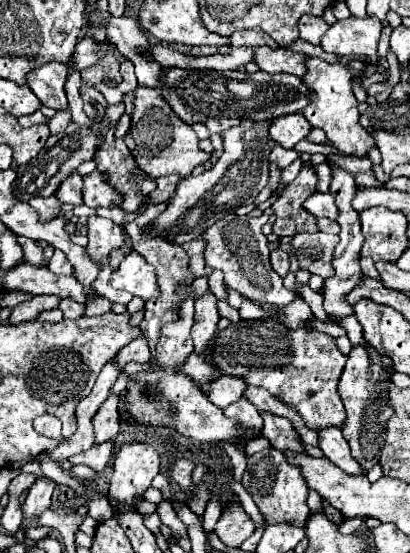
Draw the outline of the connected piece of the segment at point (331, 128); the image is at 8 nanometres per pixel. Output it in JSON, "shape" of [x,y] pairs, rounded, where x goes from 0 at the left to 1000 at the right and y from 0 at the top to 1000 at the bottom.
{"shape":[[[744,105],[749,134],[739,137],[739,152],[754,159],[759,177],[754,188],[734,199],[754,224],[763,231],[783,231],[807,260],[837,275],[837,278],[866,278],[866,282],[895,282],[900,268],[915,264],[915,253],[905,242],[876,224],[876,203],[871,203],[871,177],[856,163],[856,141],[861,134],[837,116],[802,116],[783,105]]]}

